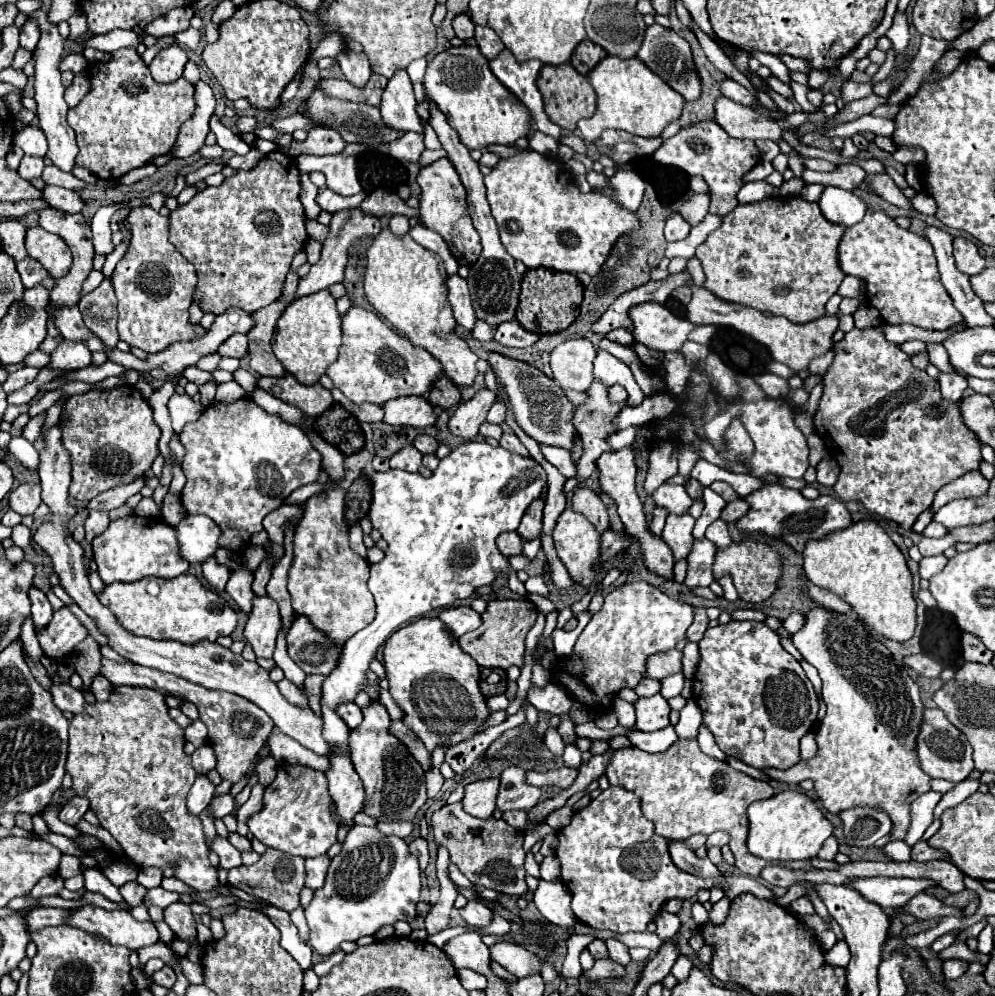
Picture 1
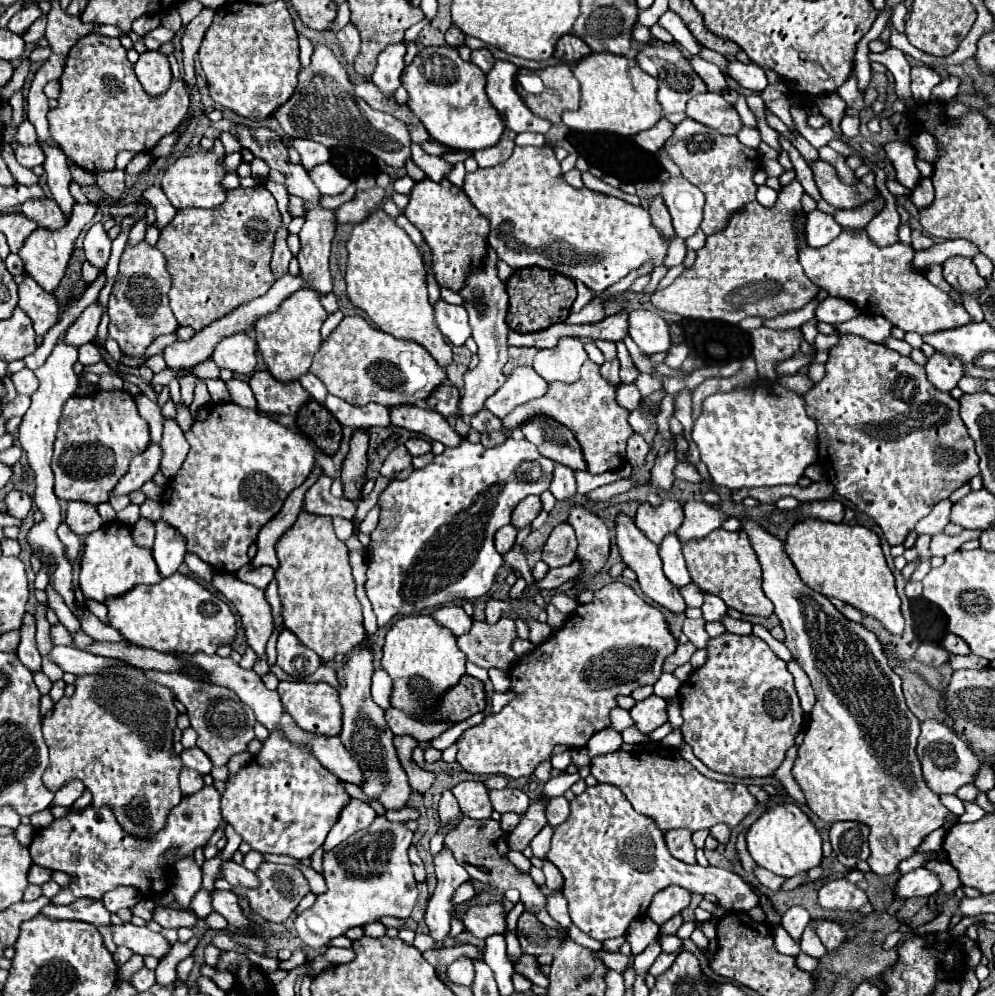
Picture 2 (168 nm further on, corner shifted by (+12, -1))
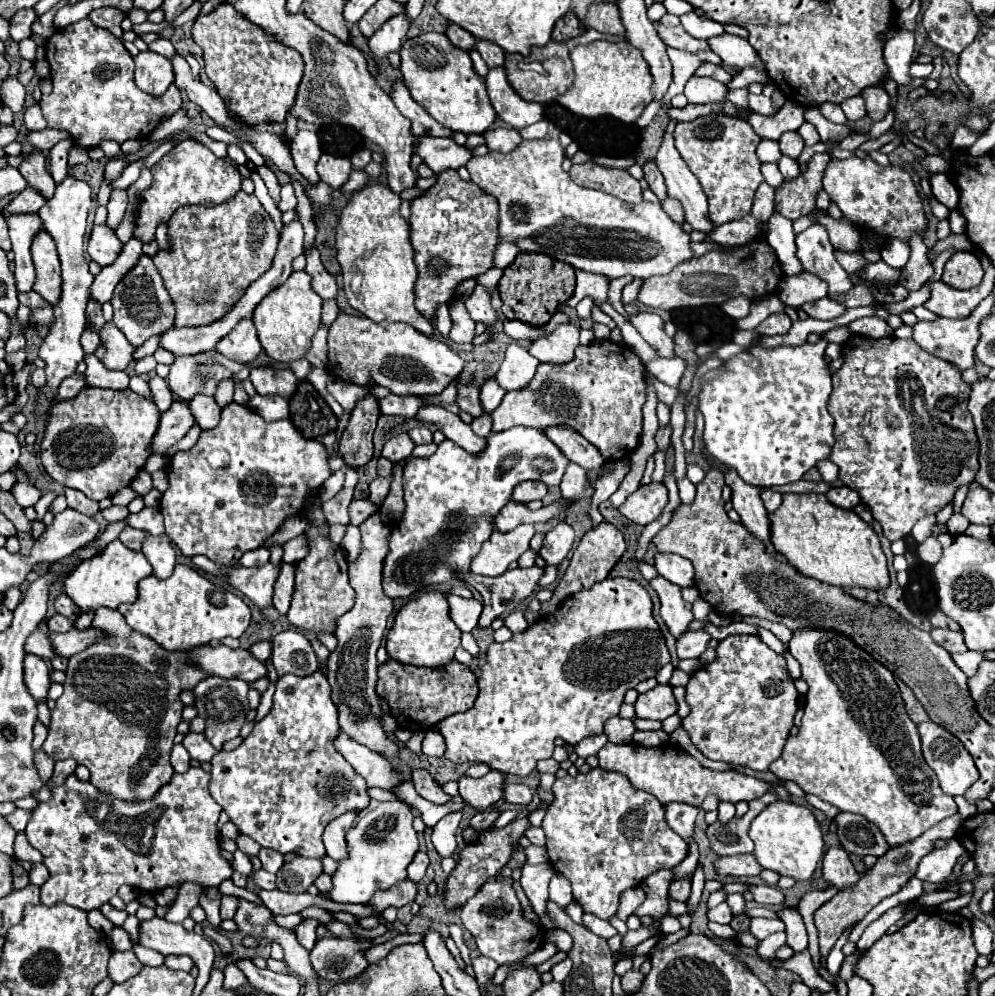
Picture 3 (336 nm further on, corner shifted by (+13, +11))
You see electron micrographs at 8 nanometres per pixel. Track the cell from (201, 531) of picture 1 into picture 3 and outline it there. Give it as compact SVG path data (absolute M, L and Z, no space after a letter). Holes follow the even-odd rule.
M167 533L157 535L157 537L147 537L141 551L147 557L147 561L151 561L153 575L157 575L159 579L167 579L173 573L175 549Z

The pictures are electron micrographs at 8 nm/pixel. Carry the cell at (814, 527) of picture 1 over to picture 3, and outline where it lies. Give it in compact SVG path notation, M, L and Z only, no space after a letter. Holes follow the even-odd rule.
M831 487L827 491L827 499L843 509L853 509L859 503L859 495L849 487Z

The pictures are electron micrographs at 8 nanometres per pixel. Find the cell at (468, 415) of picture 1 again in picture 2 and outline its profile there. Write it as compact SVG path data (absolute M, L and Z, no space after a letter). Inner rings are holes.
M488 247L488 255L484 261L484 267L474 271L468 281L466 287L460 291L460 295L464 297L464 307L470 315L470 327L472 327L472 337L478 345L478 358L479 363L466 371L464 375L464 393L460 399L460 411L462 411L462 419L468 423L470 417L474 413L478 413L484 407L484 401L496 393L500 389L500 385L506 381L502 367L508 361L508 343L506 337L510 333L510 327L506 323L506 311L508 311L508 293L504 283L498 279L496 275L496 253Z

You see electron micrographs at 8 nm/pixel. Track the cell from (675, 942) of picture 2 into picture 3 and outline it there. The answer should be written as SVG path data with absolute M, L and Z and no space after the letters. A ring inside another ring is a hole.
M661 869L661 871L649 875L641 883L643 891L647 893L647 899L635 911L635 915L641 917L641 913L645 913L651 919L657 919L657 923L661 923L661 919L669 911L669 883L671 883L671 871L669 869Z

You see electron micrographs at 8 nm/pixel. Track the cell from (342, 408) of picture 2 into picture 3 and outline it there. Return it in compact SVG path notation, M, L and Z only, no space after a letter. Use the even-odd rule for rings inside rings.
M389 395L379 401L379 409L383 415L401 415L401 417L415 417L417 409L423 407L425 401L419 397L399 397L399 395Z

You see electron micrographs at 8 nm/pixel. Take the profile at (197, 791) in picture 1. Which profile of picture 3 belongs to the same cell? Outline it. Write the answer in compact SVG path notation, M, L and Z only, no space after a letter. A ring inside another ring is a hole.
M173 745L171 751L171 765L177 773L185 773L191 767L191 757L183 745Z

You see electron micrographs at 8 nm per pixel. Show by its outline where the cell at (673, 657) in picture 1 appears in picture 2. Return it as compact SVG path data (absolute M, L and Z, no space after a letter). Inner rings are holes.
M690 641L684 643L684 645L678 645L676 651L674 651L666 661L664 661L664 671L666 671L666 673L672 673L676 667L688 663L694 651L696 651L696 645L692 645Z

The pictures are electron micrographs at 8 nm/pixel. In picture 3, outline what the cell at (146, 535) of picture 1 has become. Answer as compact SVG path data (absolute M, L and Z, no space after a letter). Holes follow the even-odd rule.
M119 539L111 541L101 553L93 555L91 559L81 561L65 579L65 593L75 601L75 605L81 611L89 611L89 609L97 609L97 607L111 607L117 609L121 603L131 603L137 597L137 583L151 575L153 567L147 561L147 557L143 557L141 551L133 551L129 547L125 547Z

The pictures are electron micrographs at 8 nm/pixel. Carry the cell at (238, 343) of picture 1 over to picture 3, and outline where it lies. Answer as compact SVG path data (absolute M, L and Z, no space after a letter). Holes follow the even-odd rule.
M251 319L239 321L239 325L227 337L223 337L215 349L227 359L233 359L237 363L253 361L261 351L253 321Z

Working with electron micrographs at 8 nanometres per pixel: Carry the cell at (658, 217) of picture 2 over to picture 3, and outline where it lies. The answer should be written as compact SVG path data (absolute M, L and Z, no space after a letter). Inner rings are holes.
M649 161L649 163L645 163L643 171L645 171L645 181L647 181L649 189L651 189L651 191L657 195L659 203L663 203L663 201L667 199L667 189L665 189L665 183L663 183L663 175L659 173L657 165L655 165L653 161Z

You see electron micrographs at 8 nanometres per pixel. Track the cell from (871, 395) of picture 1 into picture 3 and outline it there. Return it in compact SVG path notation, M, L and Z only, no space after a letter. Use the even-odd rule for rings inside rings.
M851 335L851 341L843 345L843 367L839 371L833 373L833 391L829 397L829 413L835 419L833 425L833 435L835 435L835 445L831 449L829 461L833 461L839 467L839 479L843 481L843 485L847 485L849 489L857 491L863 505L869 507L871 515L875 521L881 523L883 533L889 541L895 539L903 539L905 535L911 533L911 527L915 525L915 521L919 521L921 517L925 517L927 513L937 513L941 507L945 507L953 495L955 489L959 485L971 483L977 469L979 469L979 461L977 461L977 453L979 453L979 441L975 435L975 427L971 421L971 413L967 409L967 397L971 393L971 385L967 385L961 379L961 371L951 369L951 365L947 365L947 361L939 361L939 357L931 357L927 351L919 349L919 345L915 345L913 339L897 339L897 337L883 337L883 339L867 339L867 337L859 337L859 335Z

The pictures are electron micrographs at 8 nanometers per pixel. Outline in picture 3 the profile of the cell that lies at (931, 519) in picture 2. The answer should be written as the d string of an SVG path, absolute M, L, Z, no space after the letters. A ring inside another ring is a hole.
M927 515L927 517L919 519L919 521L915 523L913 531L911 531L913 539L915 539L917 543L921 543L925 537L929 537L929 535L931 535L931 527L933 527L933 523L935 523L935 515Z

